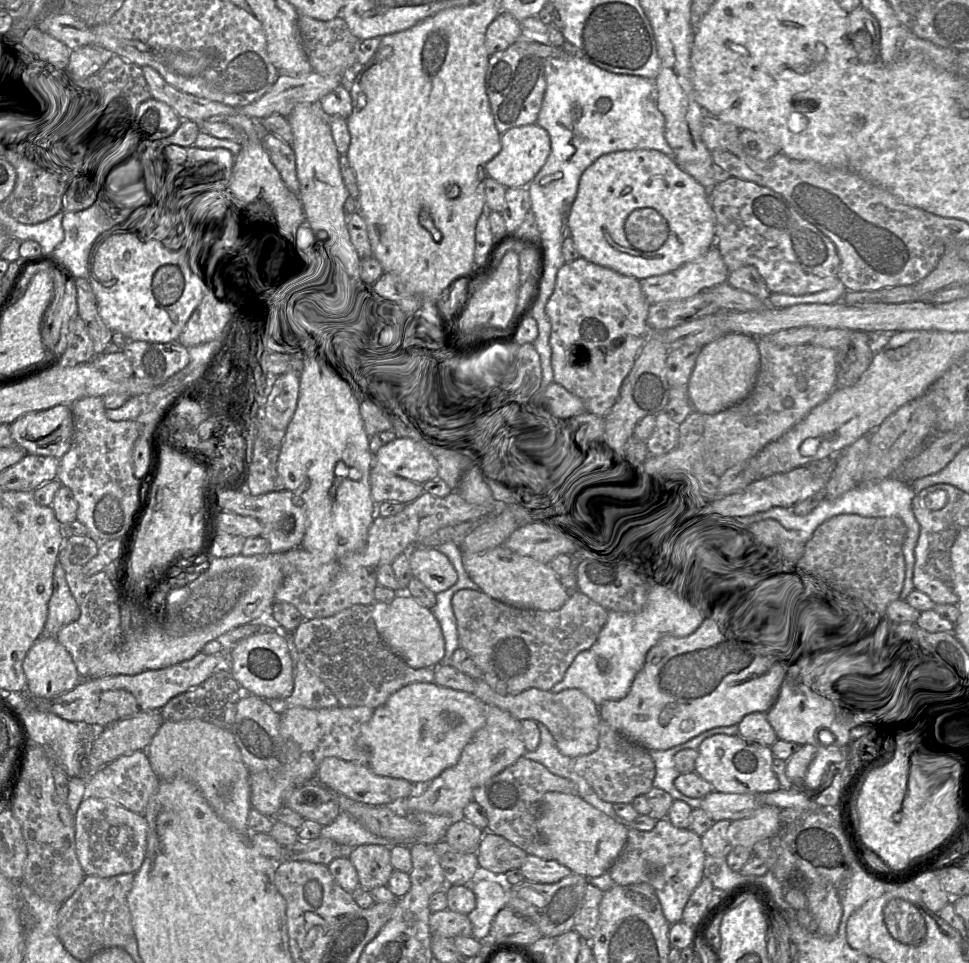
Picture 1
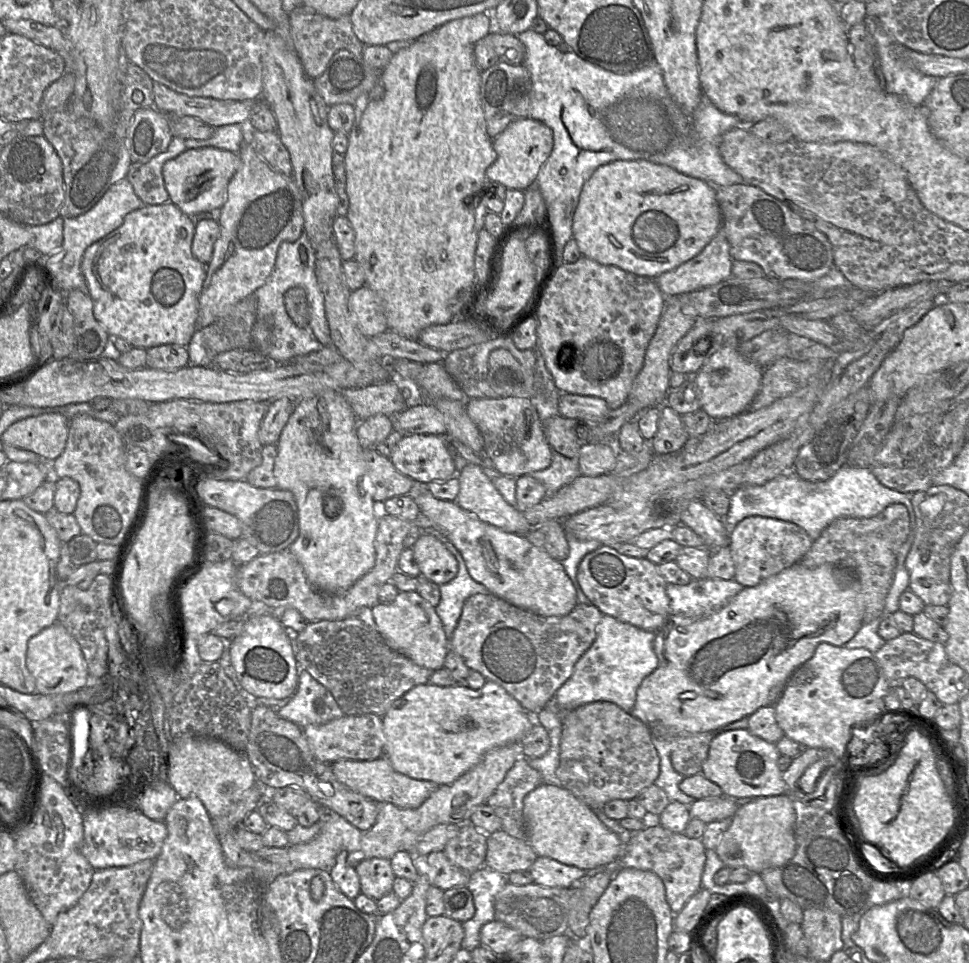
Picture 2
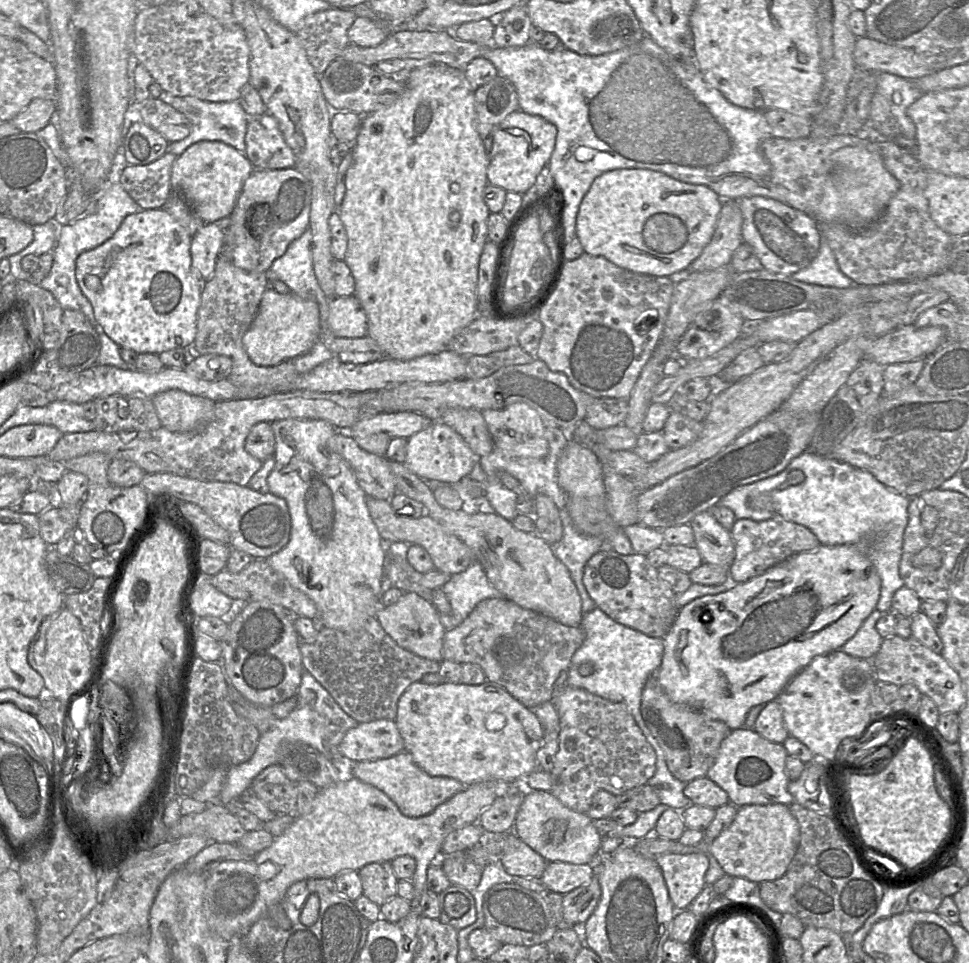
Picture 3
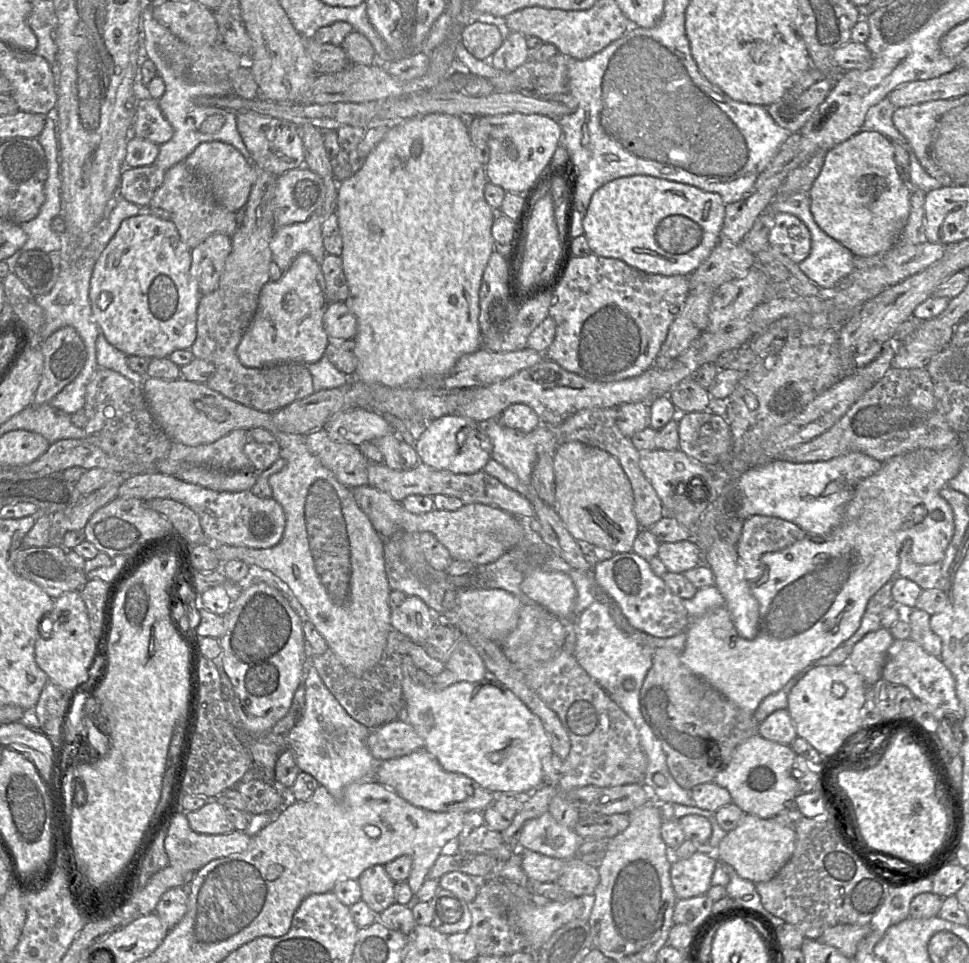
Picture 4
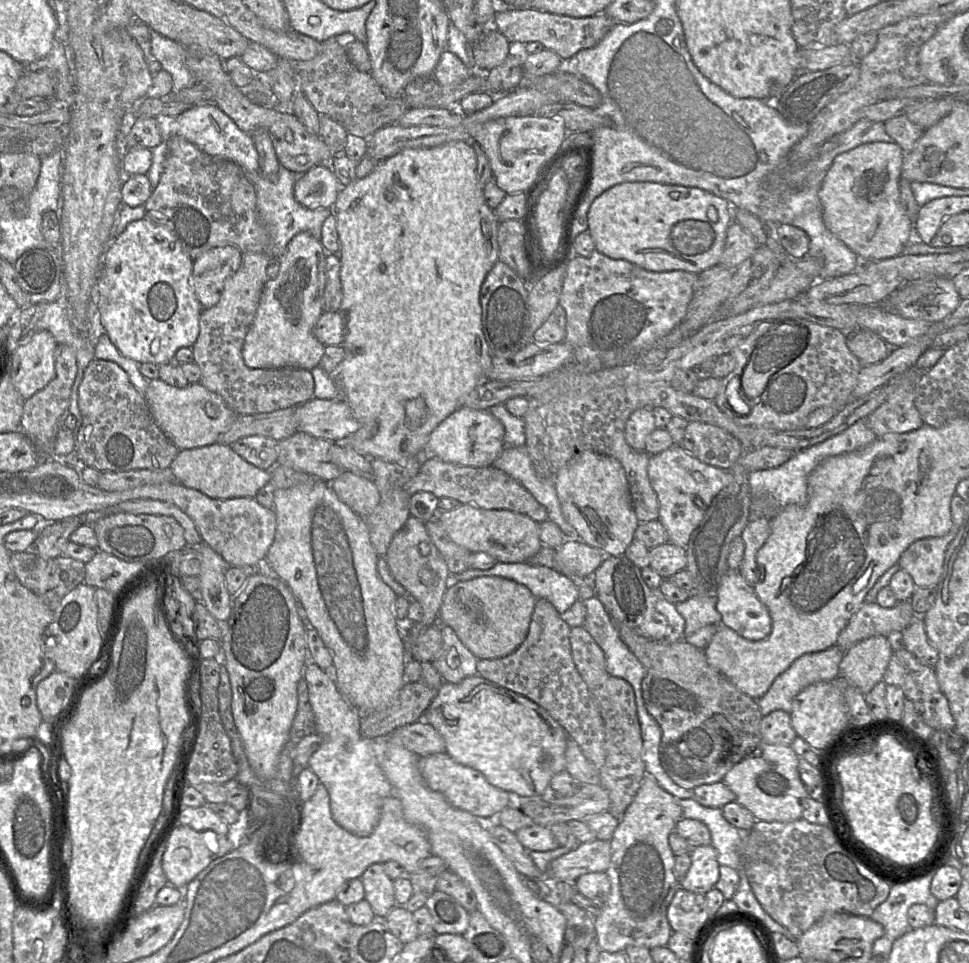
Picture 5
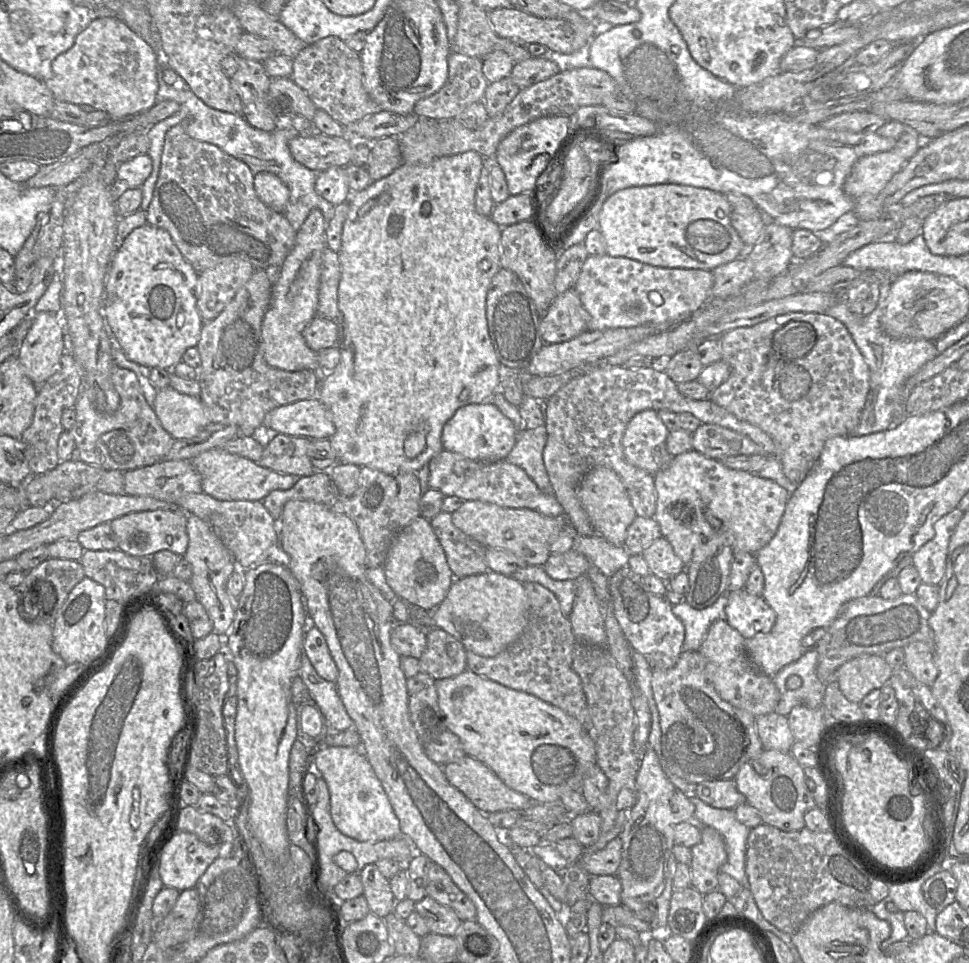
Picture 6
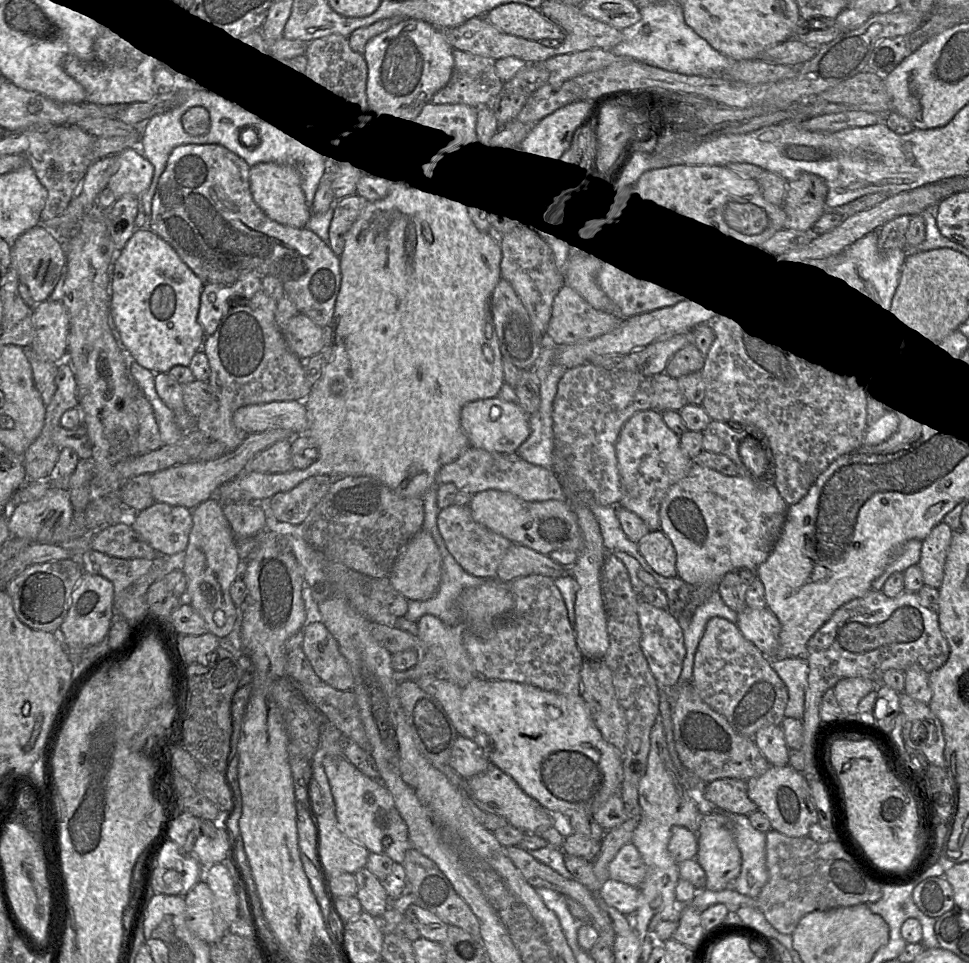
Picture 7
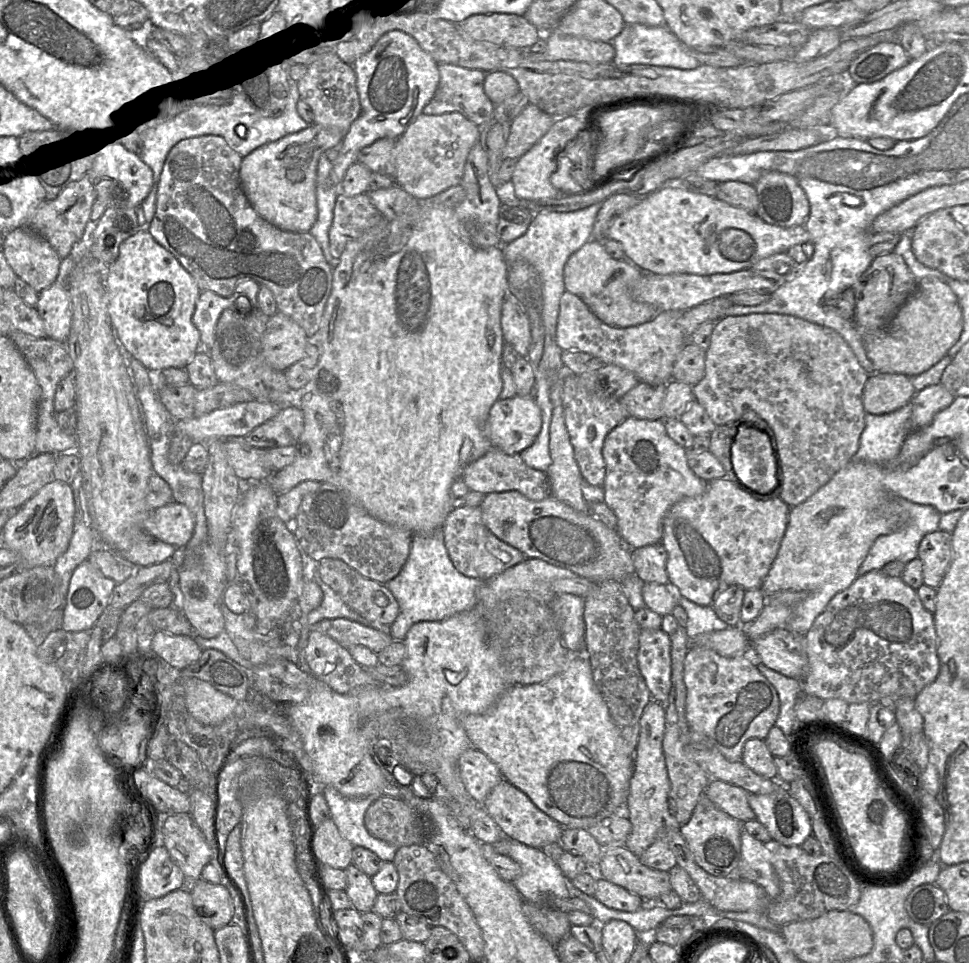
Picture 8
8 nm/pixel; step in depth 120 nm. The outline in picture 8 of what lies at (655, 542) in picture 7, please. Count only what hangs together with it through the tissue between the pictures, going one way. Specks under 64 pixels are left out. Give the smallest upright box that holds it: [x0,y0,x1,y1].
[630,542,669,584]

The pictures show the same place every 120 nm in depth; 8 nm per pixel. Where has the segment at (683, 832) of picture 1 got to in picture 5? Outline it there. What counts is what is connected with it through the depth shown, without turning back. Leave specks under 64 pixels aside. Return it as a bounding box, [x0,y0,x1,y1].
[679,845,719,895]

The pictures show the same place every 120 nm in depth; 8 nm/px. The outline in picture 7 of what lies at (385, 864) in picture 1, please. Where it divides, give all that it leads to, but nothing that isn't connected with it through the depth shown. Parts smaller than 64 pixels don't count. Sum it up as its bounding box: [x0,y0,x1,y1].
[355,867,390,917]

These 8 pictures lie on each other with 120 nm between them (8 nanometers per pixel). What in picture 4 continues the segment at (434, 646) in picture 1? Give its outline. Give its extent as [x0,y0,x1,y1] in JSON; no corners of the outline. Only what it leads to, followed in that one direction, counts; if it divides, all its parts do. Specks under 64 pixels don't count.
[390,596,435,645]

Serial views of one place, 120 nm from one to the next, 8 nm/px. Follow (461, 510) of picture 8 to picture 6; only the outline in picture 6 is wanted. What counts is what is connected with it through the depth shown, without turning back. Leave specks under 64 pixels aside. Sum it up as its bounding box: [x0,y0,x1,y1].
[430,511,490,577]

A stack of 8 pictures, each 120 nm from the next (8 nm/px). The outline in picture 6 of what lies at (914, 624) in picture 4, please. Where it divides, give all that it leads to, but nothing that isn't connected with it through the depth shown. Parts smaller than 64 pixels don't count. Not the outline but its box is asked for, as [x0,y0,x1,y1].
[904,641,938,685]

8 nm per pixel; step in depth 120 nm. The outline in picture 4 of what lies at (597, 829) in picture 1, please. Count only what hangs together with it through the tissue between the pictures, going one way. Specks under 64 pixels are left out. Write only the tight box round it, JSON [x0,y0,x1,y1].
[518,812,584,860]

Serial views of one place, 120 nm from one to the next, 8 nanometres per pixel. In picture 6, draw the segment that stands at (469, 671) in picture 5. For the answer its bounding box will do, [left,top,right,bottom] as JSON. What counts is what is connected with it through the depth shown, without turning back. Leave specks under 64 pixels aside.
[419,627,467,680]

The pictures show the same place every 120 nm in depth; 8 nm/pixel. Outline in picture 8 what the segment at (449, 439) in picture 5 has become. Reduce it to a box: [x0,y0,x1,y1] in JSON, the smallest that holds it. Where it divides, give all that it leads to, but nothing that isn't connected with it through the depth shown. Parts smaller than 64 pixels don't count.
[484,395,542,455]

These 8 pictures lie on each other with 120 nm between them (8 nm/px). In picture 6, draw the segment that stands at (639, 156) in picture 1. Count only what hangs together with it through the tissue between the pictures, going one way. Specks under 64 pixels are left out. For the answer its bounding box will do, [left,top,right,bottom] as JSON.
[597,184,749,271]

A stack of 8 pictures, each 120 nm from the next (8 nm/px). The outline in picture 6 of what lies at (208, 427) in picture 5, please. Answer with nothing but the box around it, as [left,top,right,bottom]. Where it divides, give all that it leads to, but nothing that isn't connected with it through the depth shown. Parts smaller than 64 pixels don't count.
[153,386,211,440]

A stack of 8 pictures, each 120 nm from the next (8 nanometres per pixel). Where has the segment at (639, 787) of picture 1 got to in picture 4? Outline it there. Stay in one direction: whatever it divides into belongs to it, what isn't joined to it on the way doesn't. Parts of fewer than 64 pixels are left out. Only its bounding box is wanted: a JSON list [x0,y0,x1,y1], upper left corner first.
[524,651,648,829]

